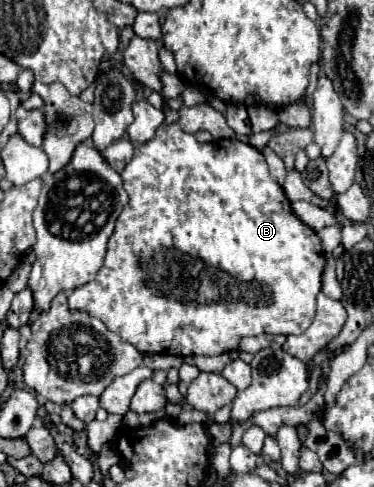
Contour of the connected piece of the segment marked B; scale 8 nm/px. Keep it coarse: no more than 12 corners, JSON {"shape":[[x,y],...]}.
{"shape":[[134,146],[96,278],[138,352],[302,334],[320,238],[264,156]]}

